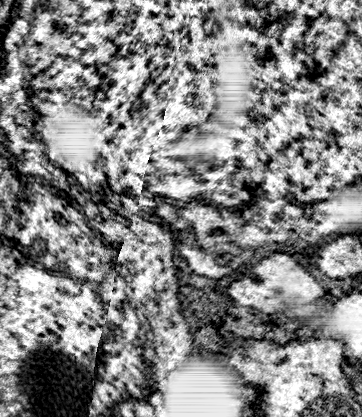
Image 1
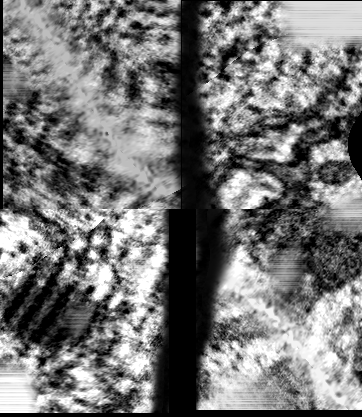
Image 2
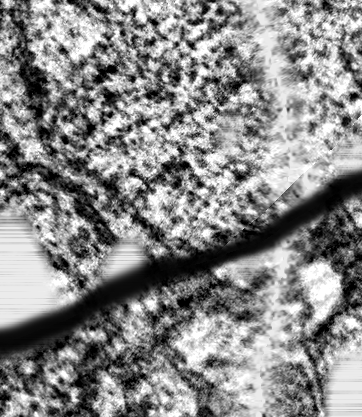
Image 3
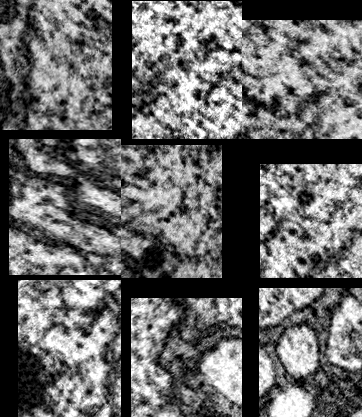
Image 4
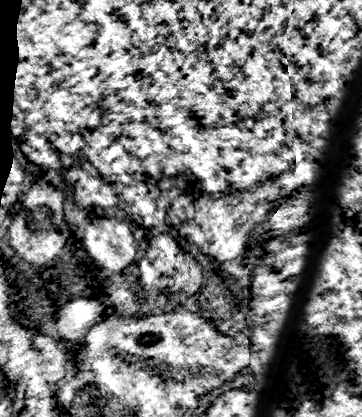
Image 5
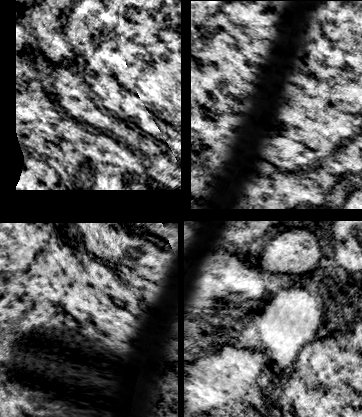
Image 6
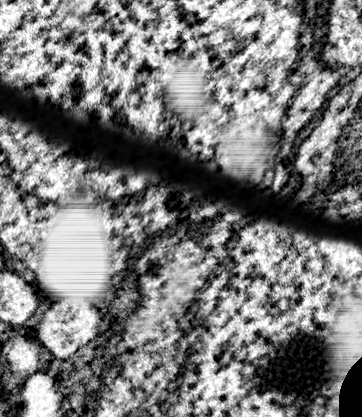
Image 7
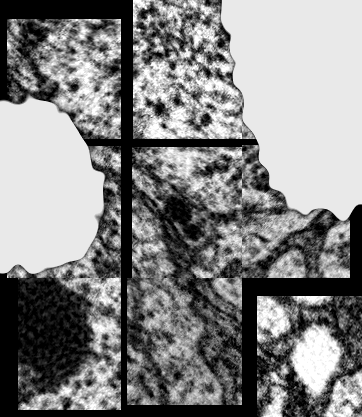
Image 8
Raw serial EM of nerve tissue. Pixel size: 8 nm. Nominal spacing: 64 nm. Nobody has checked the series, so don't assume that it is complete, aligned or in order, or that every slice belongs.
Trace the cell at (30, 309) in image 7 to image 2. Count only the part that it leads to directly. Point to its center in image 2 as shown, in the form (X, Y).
(245, 191)

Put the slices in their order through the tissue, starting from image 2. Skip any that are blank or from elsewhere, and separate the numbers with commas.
2, 5, 3, 1, 6, 8, 4, 7

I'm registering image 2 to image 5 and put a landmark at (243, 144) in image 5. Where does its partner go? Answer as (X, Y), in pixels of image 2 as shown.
(169, 121)

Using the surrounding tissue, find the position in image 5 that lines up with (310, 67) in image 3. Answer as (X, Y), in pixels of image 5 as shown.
(101, 46)

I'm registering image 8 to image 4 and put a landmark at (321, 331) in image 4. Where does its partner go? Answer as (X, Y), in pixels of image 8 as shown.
(314, 251)

